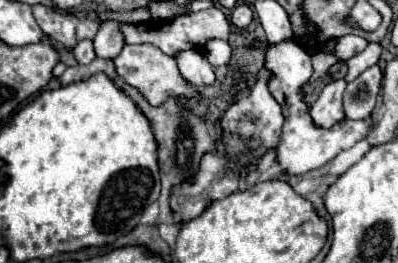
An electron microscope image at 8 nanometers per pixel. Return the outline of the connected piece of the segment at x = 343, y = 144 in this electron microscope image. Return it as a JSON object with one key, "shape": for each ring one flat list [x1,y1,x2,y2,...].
{"shape":[[293,40,273,44,267,50,265,66,273,72,269,90,277,98,277,102,283,106,283,114,285,114,283,136,277,146,277,162,285,168,287,174,295,176,295,174,305,174,309,170,321,168,323,164,333,160,341,150,347,150,357,140,365,138,367,132,373,128,371,116,367,120,355,120,355,122,345,118,343,122,335,124,335,128,315,128,315,124,311,124,309,104,305,102,305,92,303,92,303,86,313,76,311,56,301,46,297,46]]}

